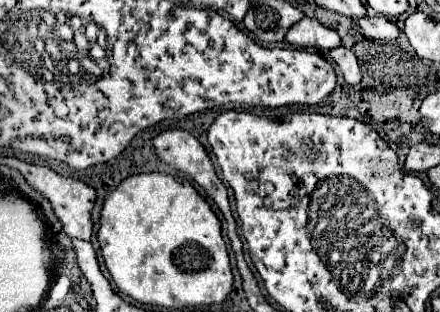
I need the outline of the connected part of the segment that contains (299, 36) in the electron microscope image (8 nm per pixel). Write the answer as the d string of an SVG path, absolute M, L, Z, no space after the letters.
M308 17L298 21L288 31L286 41L290 45L296 45L296 47L312 47L320 53L326 53L326 51L336 49L336 47L342 45L340 35L334 29L328 29L322 23L318 23L316 19L308 19Z

